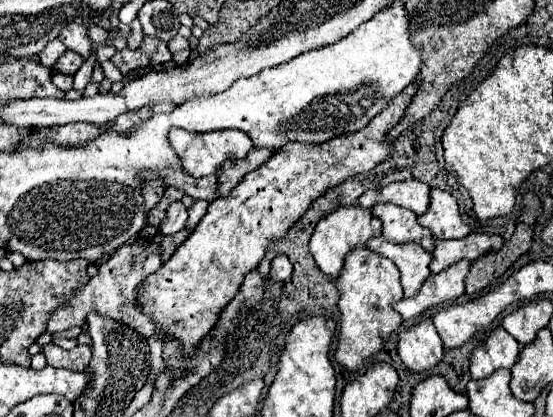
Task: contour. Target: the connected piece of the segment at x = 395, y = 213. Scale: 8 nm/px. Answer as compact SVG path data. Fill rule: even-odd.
M377 204L371 208L371 214L383 222L383 236L389 242L419 242L427 252L433 252L435 244L431 232L417 222L417 216L411 210L393 204Z

